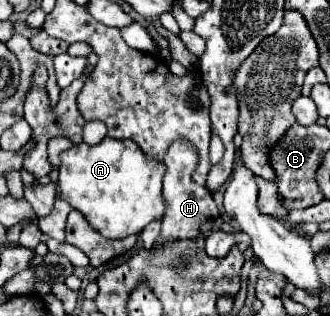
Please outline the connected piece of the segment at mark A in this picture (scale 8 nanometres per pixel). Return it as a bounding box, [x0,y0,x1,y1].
[56,138,166,238]

